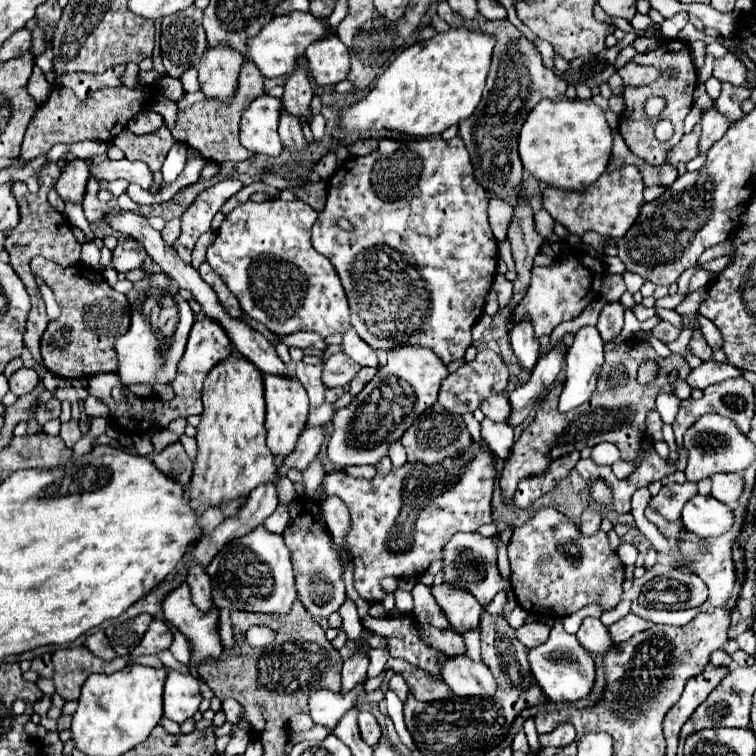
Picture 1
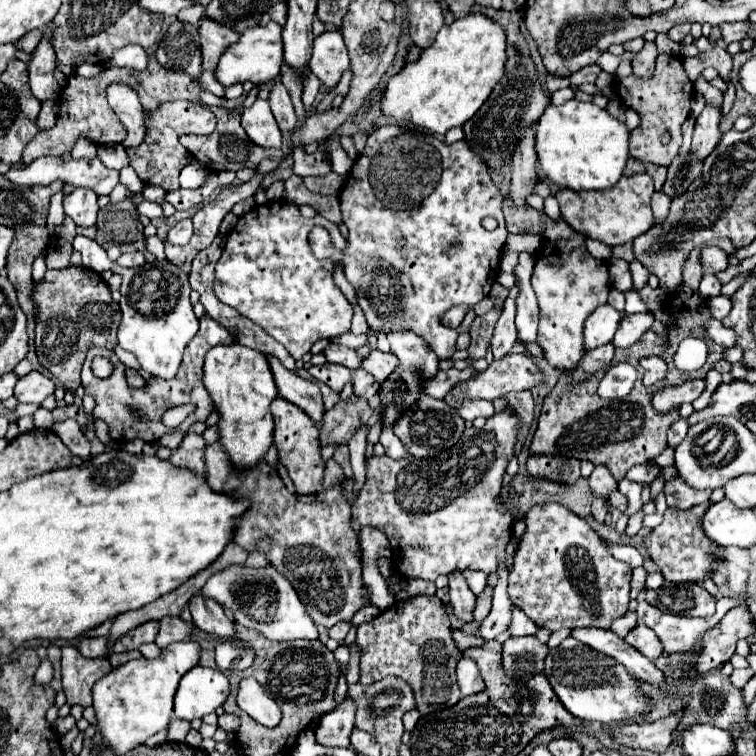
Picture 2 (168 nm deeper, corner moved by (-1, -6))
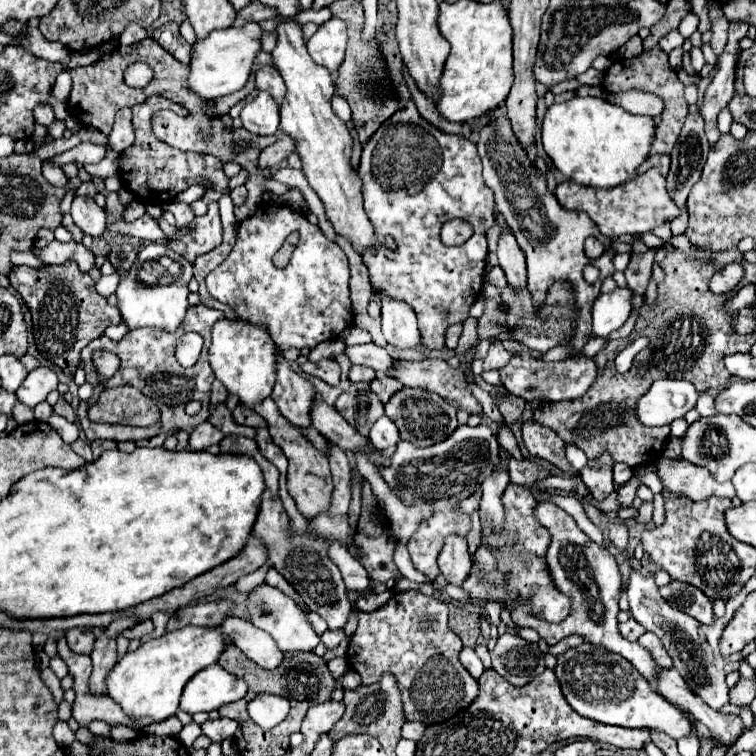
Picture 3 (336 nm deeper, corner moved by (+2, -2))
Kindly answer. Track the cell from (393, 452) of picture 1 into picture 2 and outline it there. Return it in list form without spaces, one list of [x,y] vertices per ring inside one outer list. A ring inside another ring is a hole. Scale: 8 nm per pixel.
[[[387,430],[387,432],[381,432],[381,438],[379,438],[379,442],[383,444],[383,448],[385,448],[385,454],[389,456],[389,458],[393,458],[393,460],[397,460],[397,458],[405,458],[407,456],[407,452],[405,452],[405,448],[403,448],[403,444],[401,444],[401,440],[391,432],[391,430]]]

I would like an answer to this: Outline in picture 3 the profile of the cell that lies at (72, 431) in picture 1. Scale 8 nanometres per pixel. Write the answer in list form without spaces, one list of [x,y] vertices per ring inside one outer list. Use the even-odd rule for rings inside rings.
[[[76,440],[74,444],[72,444],[72,450],[76,452],[76,454],[80,454],[86,462],[92,462],[94,458],[92,458],[92,450],[90,450],[90,442],[86,442],[86,440]]]

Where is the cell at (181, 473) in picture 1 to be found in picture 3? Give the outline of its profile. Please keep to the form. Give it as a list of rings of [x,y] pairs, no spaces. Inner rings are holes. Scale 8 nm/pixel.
[[[202,422],[190,434],[190,448],[192,450],[206,450],[214,444],[220,444],[222,438],[224,438],[224,434],[216,426],[212,426],[210,422]]]

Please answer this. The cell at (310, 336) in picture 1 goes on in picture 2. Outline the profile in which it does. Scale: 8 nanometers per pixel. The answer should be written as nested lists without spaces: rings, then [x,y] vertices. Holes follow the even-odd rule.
[[[329,344],[329,346],[323,350],[323,356],[327,358],[327,362],[343,364],[343,366],[347,366],[349,370],[357,370],[359,364],[361,364],[361,358],[359,358],[351,348],[345,348],[345,346],[339,346],[339,344]]]

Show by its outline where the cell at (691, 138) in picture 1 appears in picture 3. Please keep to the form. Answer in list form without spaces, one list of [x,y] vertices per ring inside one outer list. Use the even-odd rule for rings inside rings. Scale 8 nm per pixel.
[[[730,24],[728,30],[728,44],[724,48],[724,54],[718,56],[718,72],[712,78],[708,90],[706,90],[706,98],[704,104],[700,106],[700,114],[704,116],[706,122],[706,136],[710,144],[716,144],[720,138],[720,132],[716,128],[716,116],[722,108],[728,106],[728,102],[732,100],[734,94],[734,70],[736,70],[736,62],[738,62],[738,54],[740,50],[740,40],[746,36],[748,26],[746,24]]]

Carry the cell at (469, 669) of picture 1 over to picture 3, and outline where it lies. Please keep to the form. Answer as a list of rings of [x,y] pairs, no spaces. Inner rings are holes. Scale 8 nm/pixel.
[[[464,648],[460,652],[460,662],[464,664],[464,668],[478,680],[484,672],[484,666],[482,666],[482,660],[478,658],[478,654],[474,652],[474,648]]]

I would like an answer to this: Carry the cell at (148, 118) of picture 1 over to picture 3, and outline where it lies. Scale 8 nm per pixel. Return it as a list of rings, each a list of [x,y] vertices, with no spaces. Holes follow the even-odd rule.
[[[122,108],[118,110],[116,114],[116,120],[114,120],[114,128],[108,136],[108,144],[116,150],[116,152],[122,152],[126,150],[128,146],[132,146],[134,142],[134,128],[132,128],[132,112],[130,108]]]

